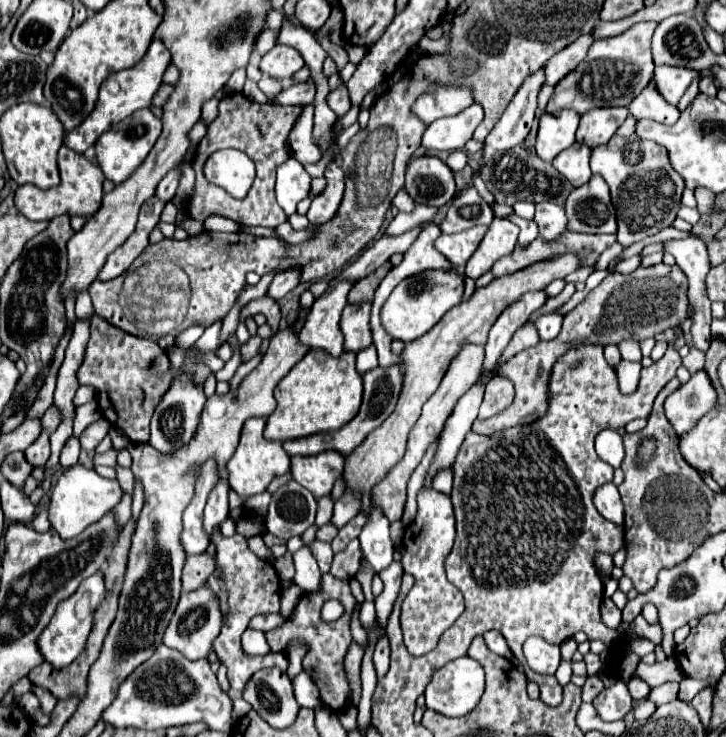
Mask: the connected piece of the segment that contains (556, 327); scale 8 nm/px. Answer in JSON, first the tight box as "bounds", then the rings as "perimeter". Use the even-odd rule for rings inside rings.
{"bounds":[535,313,563,341],"perimeter":[[[549,313],[549,315],[541,315],[535,321],[535,327],[537,327],[539,337],[543,341],[551,341],[551,339],[555,339],[559,335],[561,323],[563,323],[563,315],[561,313]]]}

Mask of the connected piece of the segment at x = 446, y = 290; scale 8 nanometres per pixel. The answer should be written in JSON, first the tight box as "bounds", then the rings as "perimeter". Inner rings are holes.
{"bounds":[381,271,463,343],"perimeter":[[[425,271],[401,281],[381,309],[383,329],[403,343],[425,335],[445,313],[455,307],[463,295],[463,277],[455,271]]]}

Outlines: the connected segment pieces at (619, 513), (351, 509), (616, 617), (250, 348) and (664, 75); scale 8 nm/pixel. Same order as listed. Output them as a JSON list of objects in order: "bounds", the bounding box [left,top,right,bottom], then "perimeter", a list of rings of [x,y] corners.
[{"bounds":[593,483,623,525],"perimeter":[[[605,483],[605,485],[597,487],[597,491],[593,495],[593,503],[605,519],[615,521],[617,525],[623,525],[623,503],[621,503],[621,495],[613,483]]]},{"bounds":[333,491,359,527],"perimeter":[[[345,491],[345,495],[335,503],[333,511],[333,523],[337,527],[343,527],[349,519],[353,519],[359,513],[359,497],[353,491]]]},{"bounds":[601,598,621,629],"perimeter":[[[603,598],[603,605],[601,605],[601,619],[603,619],[603,623],[605,623],[607,627],[611,627],[611,629],[617,629],[619,623],[621,623],[621,611],[617,609],[611,598]]]},{"bounds":[241,337,261,363],"perimeter":[[[251,337],[247,343],[241,346],[242,363],[247,362],[258,353],[261,342],[261,337]]]},{"bounds":[655,65,701,105],"perimeter":[[[671,65],[655,67],[655,83],[659,85],[659,93],[663,93],[663,97],[667,97],[667,101],[671,101],[673,105],[677,105],[689,83],[699,77],[701,71],[687,67],[671,67]]]}]

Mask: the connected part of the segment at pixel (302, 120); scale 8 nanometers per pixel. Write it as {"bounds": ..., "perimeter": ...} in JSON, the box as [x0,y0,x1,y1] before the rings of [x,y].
{"bounds":[289,105,321,163],"perimeter":[[[305,105],[303,117],[299,117],[289,137],[291,155],[301,163],[317,163],[321,159],[321,151],[311,141],[311,129],[313,129],[313,105]]]}

